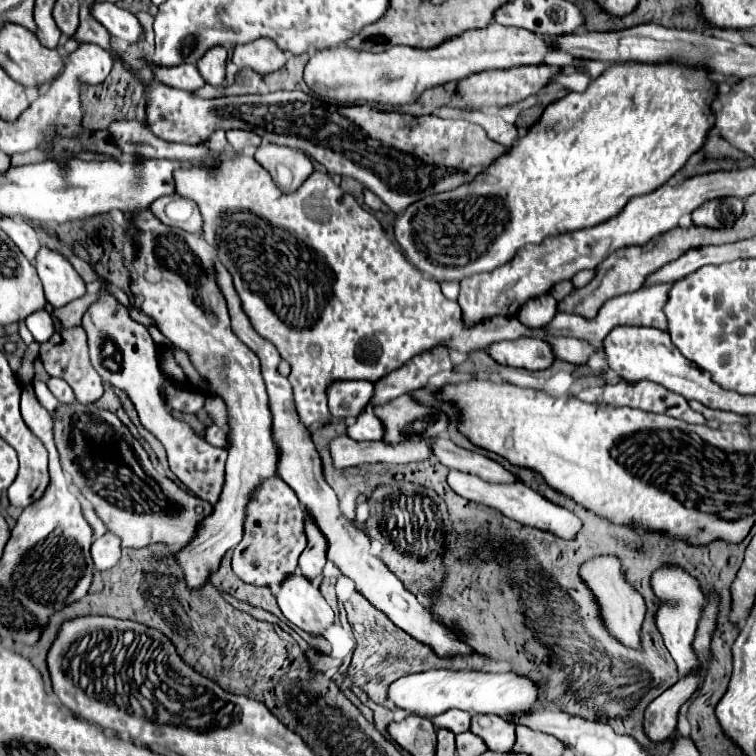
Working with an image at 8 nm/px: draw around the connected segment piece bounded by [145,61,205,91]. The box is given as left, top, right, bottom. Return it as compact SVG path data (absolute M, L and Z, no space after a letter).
M145 61L147 67L151 67L151 73L155 75L157 81L161 81L163 85L171 85L175 89L183 89L183 91L193 91L199 89L201 85L205 85L203 77L199 75L195 65L179 65L179 67L157 67L155 63Z

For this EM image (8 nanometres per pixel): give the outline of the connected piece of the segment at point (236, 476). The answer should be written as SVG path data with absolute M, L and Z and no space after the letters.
M151 209L137 211L131 219L133 225L133 253L131 253L131 267L135 271L135 277L131 279L131 291L133 295L141 295L141 311L149 315L157 329L177 347L187 351L191 355L193 365L197 371L209 379L213 391L223 397L223 401L229 407L229 425L231 425L231 449L227 459L227 475L225 475L225 487L215 503L215 509L209 517L205 517L199 525L197 537L191 541L189 547L183 547L177 553L177 559L183 567L185 579L189 587L201 587L209 573L219 567L221 557L225 551L233 549L241 537L243 537L243 515L245 505L249 503L249 497L255 487L261 485L263 479L273 477L277 473L277 447L271 437L271 413L267 405L267 391L259 369L259 357L231 331L231 319L227 311L227 303L223 299L223 293L219 291L217 279L215 279L215 261L217 251L211 247L201 235L191 235L187 231L179 231L179 227L167 227L155 215L151 215Z

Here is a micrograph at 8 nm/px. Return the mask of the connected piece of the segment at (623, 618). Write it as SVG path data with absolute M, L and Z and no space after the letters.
M597 557L587 561L581 567L581 577L583 581L591 587L591 591L595 593L595 597L599 599L599 605L603 607L603 619L605 625L609 627L609 631L627 647L639 649L639 629L643 623L643 615L645 615L645 601L643 597L625 581L619 559L617 557Z

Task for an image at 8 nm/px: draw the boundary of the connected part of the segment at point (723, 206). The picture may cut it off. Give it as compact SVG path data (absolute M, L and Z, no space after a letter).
M723 197L713 199L709 203L703 203L691 213L691 221L697 227L711 227L711 229L723 229L733 227L735 219L743 213L743 201L737 197Z

